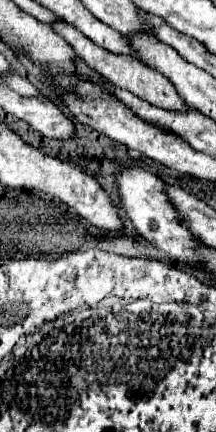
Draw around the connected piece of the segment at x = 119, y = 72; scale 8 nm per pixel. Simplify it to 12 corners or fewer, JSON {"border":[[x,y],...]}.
{"border":[[64,19],[52,29],[116,87],[186,111],[162,73],[90,41]]}

